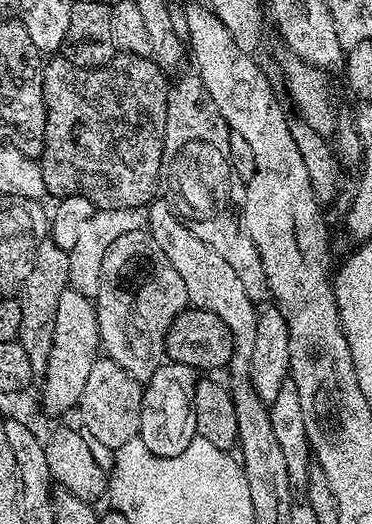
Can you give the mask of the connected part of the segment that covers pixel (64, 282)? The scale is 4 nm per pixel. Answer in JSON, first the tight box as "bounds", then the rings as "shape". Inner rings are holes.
{"bounds":[18,239,69,375],"shape":[[[46,239],[38,247],[38,255],[34,259],[30,275],[26,275],[24,284],[18,290],[18,300],[22,307],[22,327],[18,340],[30,359],[33,374],[36,375],[42,375],[46,371],[50,347],[54,347],[54,322],[58,316],[58,298],[62,296],[64,289],[69,288],[68,255],[69,250],[58,247],[51,239]]]}

